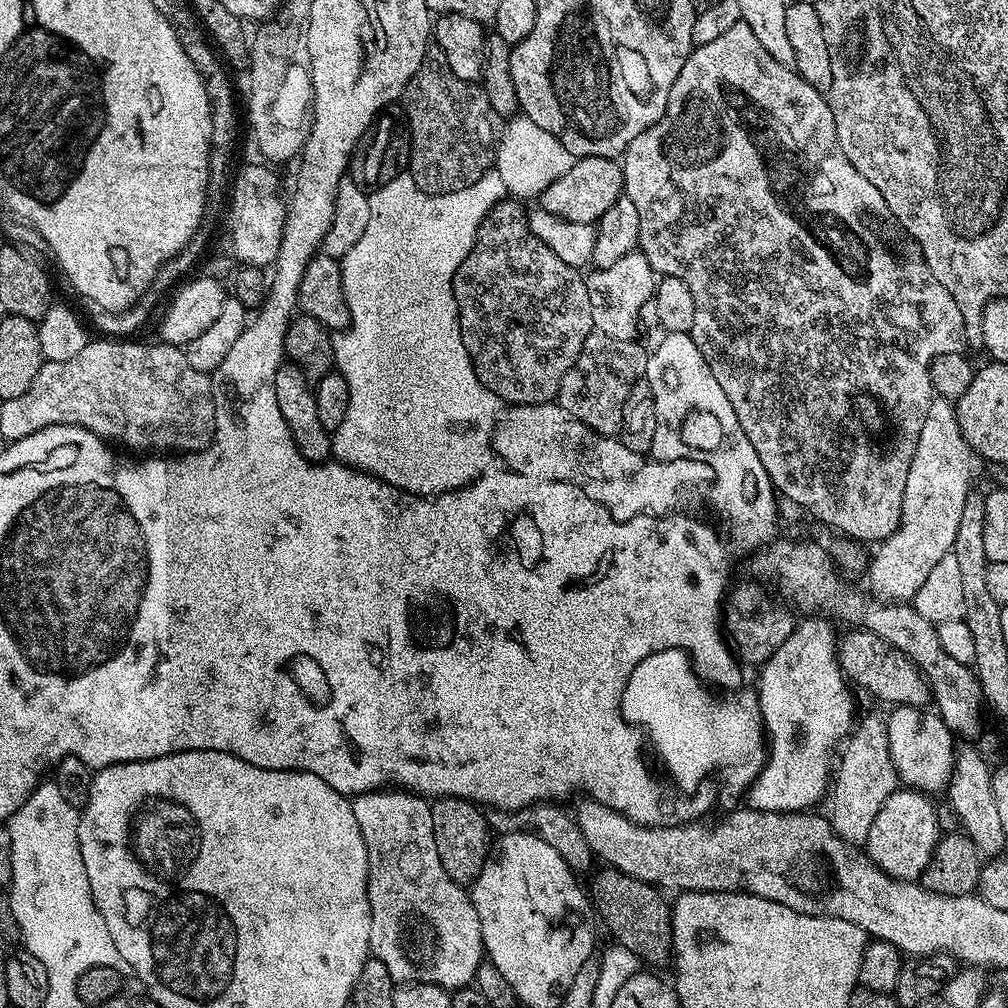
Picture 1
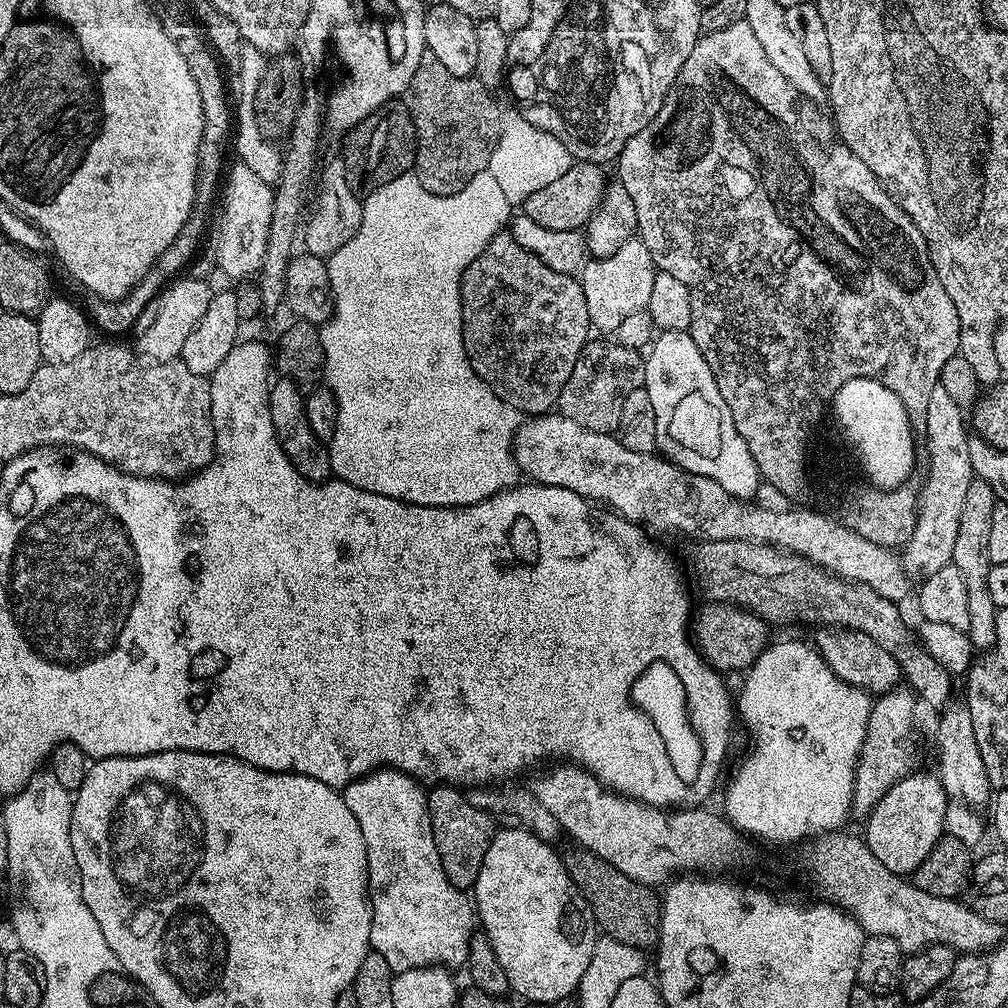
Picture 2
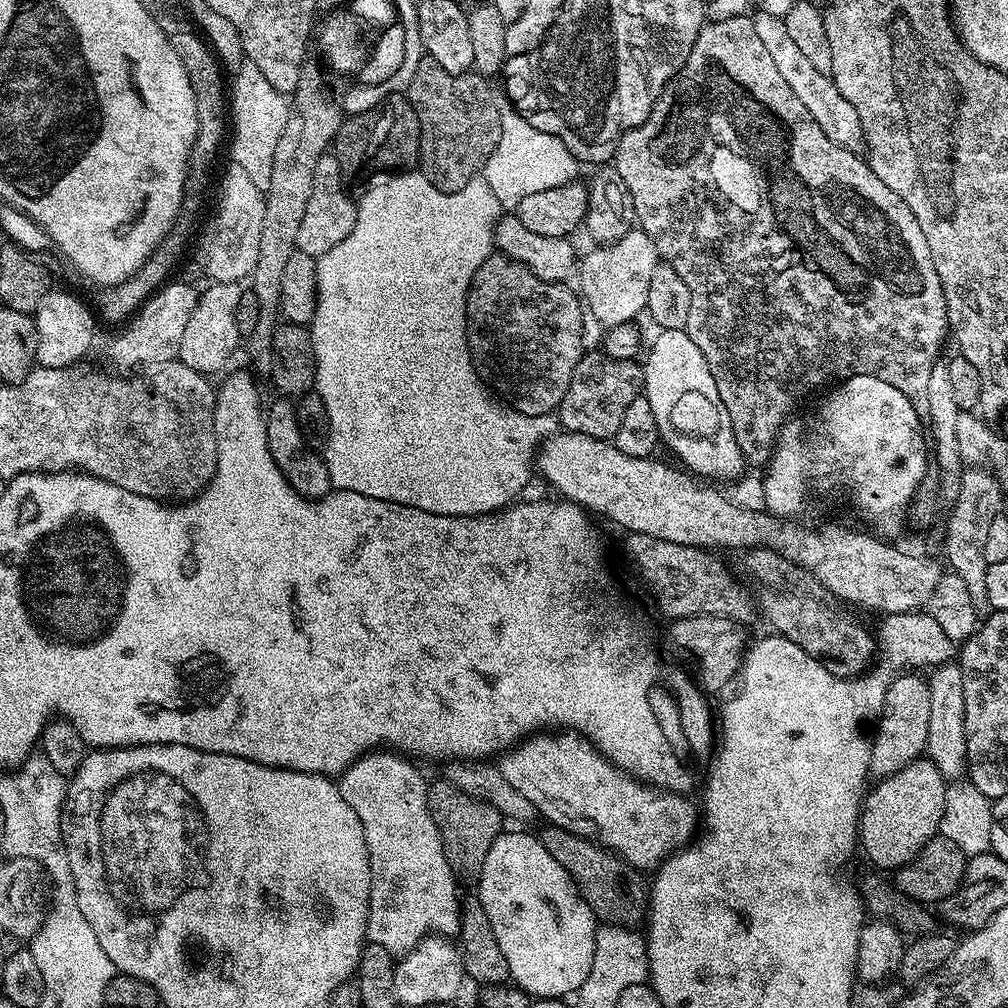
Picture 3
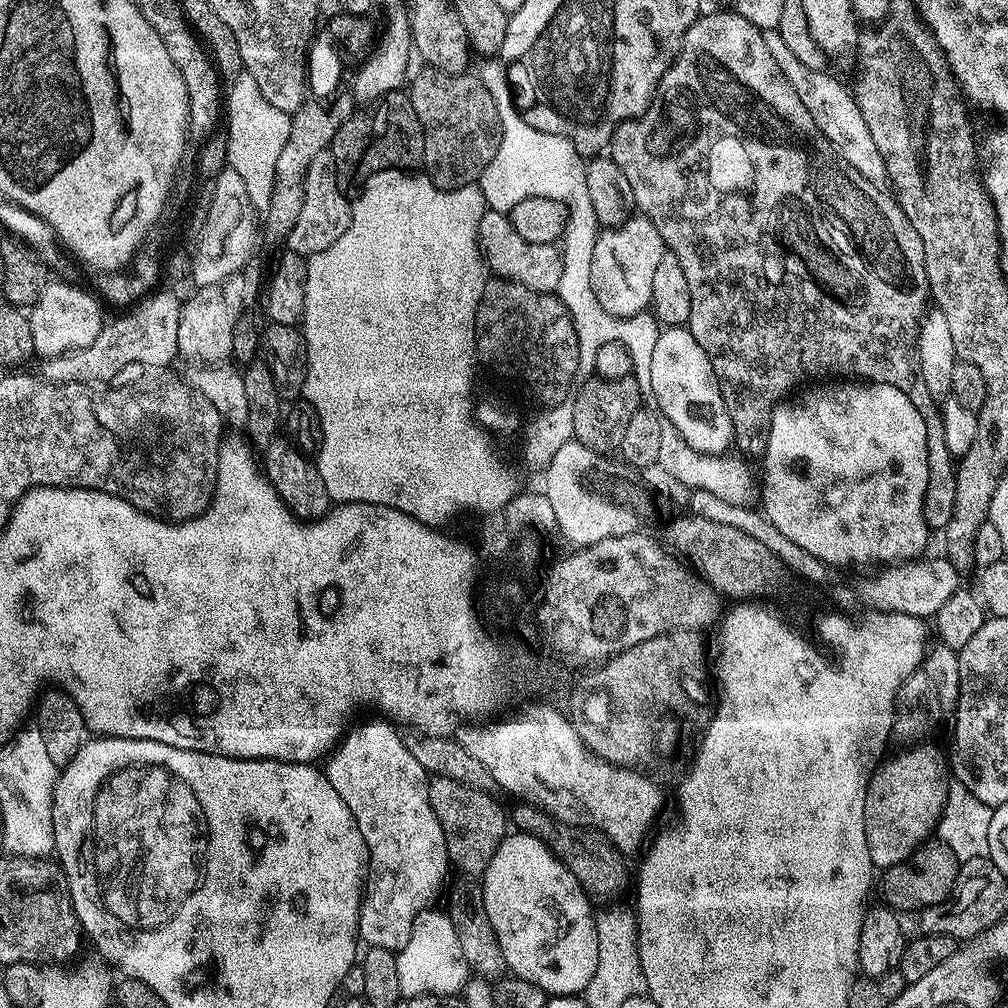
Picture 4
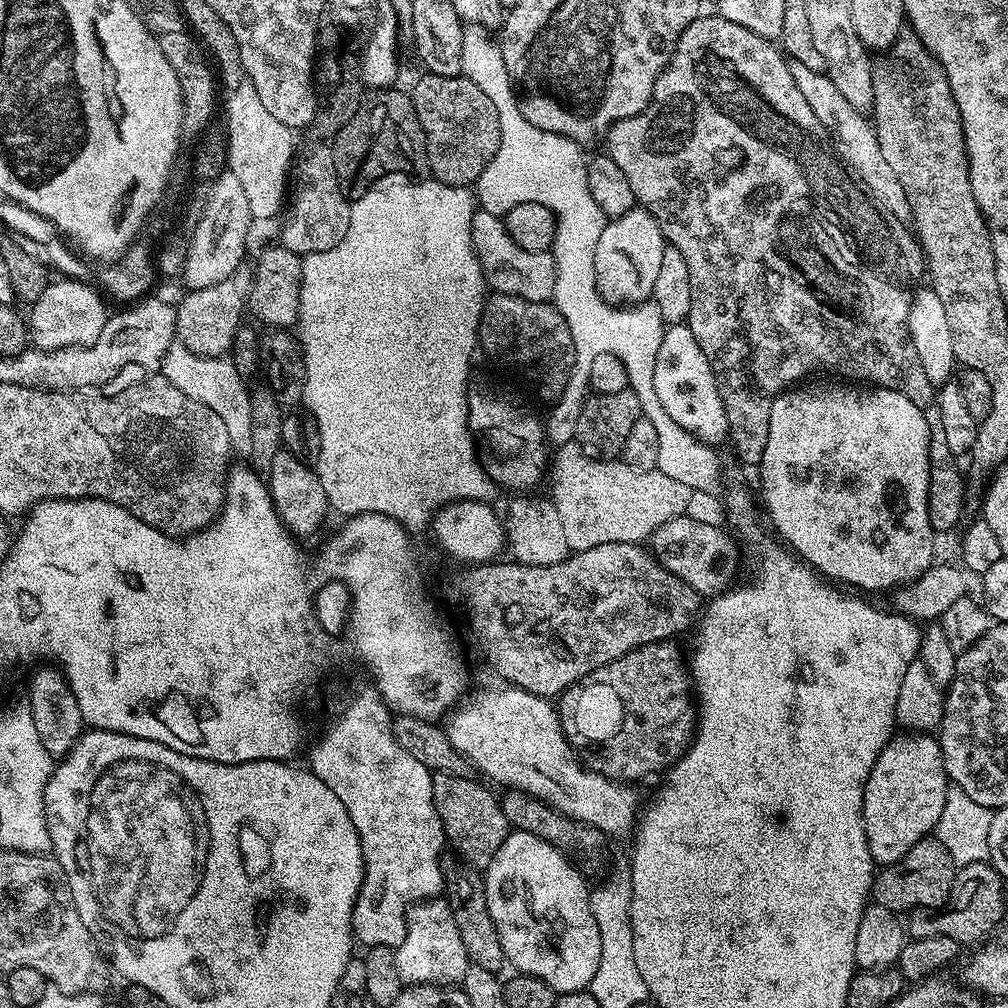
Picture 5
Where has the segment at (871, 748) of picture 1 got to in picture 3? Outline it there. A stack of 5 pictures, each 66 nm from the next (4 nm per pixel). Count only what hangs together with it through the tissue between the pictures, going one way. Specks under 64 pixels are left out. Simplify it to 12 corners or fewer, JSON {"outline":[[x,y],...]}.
{"outline":[[920,674],[889,683],[870,773],[921,759],[930,690]]}

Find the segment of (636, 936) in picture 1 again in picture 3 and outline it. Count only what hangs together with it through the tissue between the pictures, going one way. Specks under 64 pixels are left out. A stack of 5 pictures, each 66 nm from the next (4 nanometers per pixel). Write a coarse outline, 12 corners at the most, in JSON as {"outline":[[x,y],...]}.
{"outline":[[538,835],[597,921],[646,916],[637,869],[588,836]]}

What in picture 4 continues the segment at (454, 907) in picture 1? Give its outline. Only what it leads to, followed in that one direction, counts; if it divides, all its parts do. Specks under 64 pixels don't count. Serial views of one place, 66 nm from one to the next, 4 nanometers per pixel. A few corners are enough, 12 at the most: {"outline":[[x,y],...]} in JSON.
{"outline":[[376,718],[326,775],[368,851],[359,939],[406,946],[445,891],[429,774]]}

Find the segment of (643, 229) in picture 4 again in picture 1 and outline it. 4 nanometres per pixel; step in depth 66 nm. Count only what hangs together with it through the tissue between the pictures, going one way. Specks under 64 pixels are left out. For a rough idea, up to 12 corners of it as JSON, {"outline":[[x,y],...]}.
{"outline":[[637,250],[587,273],[592,327],[636,340],[658,273]]}

